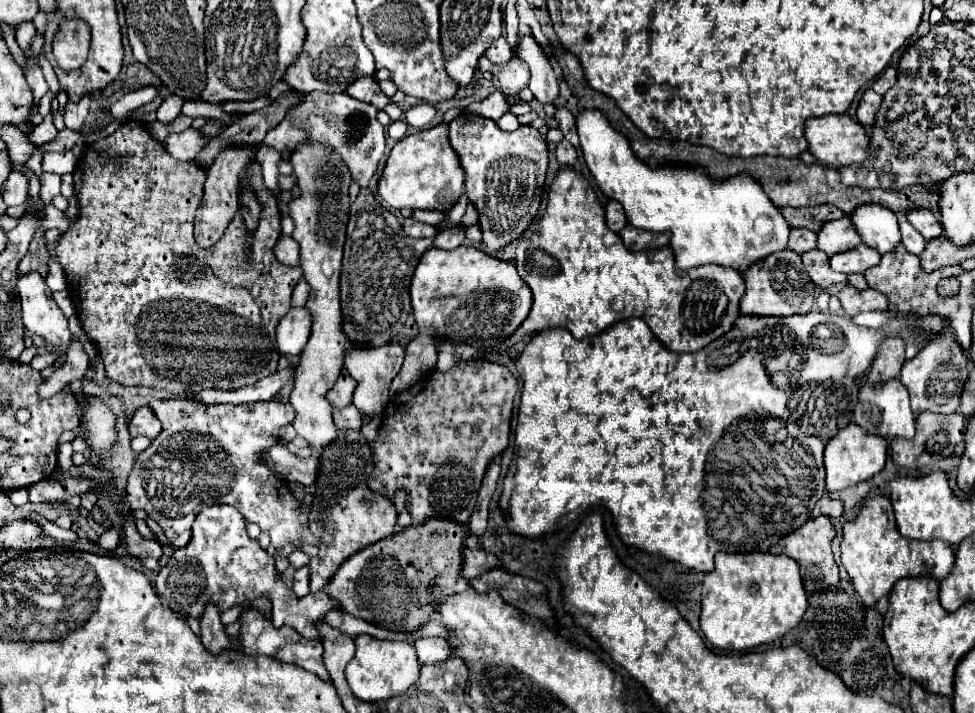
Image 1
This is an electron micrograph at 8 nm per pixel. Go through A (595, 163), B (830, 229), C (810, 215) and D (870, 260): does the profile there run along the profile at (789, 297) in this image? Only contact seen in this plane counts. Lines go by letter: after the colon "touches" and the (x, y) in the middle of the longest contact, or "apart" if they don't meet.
A: touches (764, 258)
B: apart
C: apart
D: apart

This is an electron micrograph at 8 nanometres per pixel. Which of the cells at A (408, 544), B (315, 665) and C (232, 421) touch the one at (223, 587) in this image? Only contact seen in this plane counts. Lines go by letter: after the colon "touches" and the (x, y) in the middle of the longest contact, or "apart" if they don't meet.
A: touches (334, 600)
B: touches (295, 630)
C: touches (230, 505)

